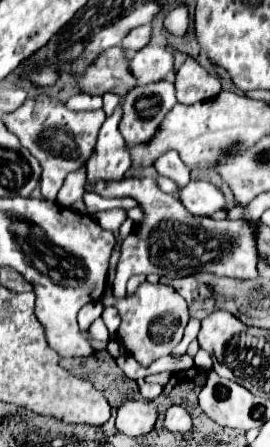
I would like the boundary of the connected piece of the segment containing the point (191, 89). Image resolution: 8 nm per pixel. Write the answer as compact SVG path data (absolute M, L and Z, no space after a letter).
M192 57L176 73L176 99L178 103L192 105L198 101L214 99L222 91L222 83L216 75L210 75Z

